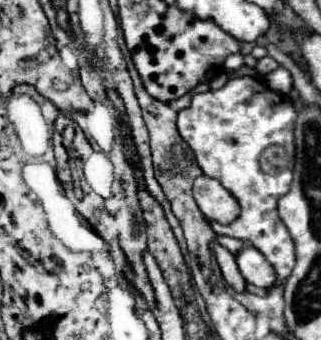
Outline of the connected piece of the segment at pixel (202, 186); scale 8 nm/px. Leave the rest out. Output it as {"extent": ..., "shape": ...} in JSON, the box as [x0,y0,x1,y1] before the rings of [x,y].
{"extent":[193,176,239,224],"shape":[[[199,176],[193,184],[193,196],[205,218],[229,224],[239,216],[239,204],[217,180],[209,176]]]}

